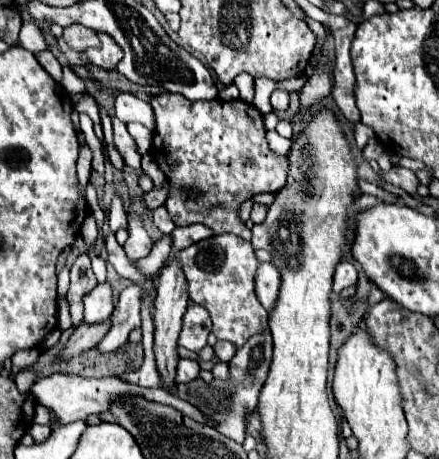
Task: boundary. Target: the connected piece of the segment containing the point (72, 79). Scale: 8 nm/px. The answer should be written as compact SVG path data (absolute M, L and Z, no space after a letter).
M64 67L64 81L62 83L64 83L64 89L68 93L80 93L80 91L86 89L84 83L82 83L82 79L78 79L70 67Z

